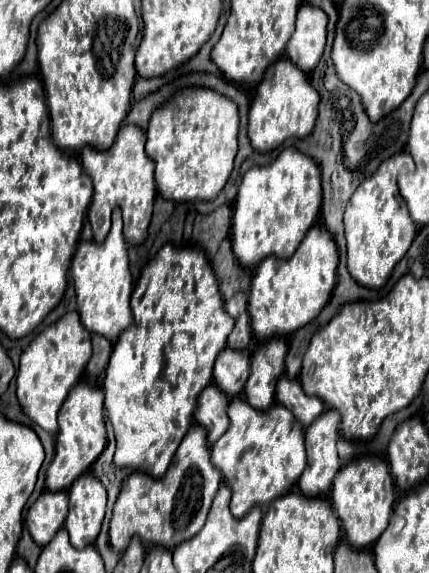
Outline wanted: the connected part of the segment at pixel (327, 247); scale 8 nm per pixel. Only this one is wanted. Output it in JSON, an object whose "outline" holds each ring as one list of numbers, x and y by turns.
{"outline":[[313,225,289,259,275,255,263,259,253,273,249,291,249,315,253,333,263,341,271,337,287,337,313,321,329,301,335,285,337,263,337,245,323,225]]}

